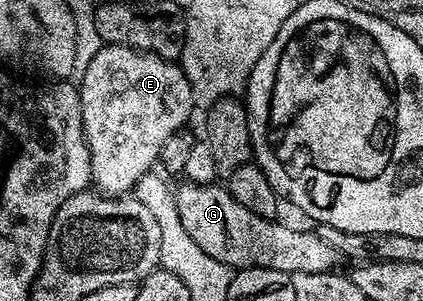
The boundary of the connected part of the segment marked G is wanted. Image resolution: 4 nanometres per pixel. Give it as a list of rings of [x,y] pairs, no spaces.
[[[181,182],[175,188],[177,197],[177,209],[179,218],[183,222],[183,230],[191,234],[195,246],[211,258],[229,265],[230,269],[240,270],[242,268],[266,268],[267,270],[279,270],[290,274],[319,274],[320,272],[331,272],[338,267],[337,263],[343,260],[343,254],[331,242],[323,242],[323,238],[317,236],[316,231],[304,232],[301,228],[292,228],[289,224],[280,224],[280,219],[260,216],[247,206],[243,206],[230,194],[228,187],[217,188],[216,183],[194,184],[192,182]]]

